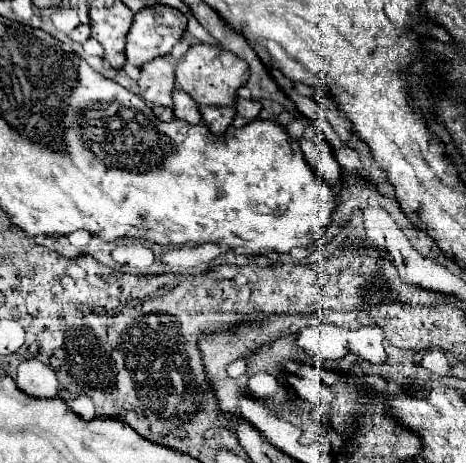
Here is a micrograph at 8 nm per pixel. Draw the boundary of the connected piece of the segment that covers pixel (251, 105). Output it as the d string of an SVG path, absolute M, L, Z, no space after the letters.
M239 97L235 109L237 109L237 115L235 115L233 125L235 125L235 127L241 127L241 125L247 125L247 123L251 123L253 119L257 119L257 115L259 115L259 111L261 111L261 103Z

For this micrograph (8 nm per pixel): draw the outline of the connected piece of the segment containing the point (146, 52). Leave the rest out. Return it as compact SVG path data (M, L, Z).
M165 5L141 9L127 35L127 61L135 67L143 67L151 59L167 55L183 35L185 27L187 19L177 9Z

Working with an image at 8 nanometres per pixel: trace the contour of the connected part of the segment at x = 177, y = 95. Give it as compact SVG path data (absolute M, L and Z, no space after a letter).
M175 89L173 91L173 111L175 111L175 117L181 119L181 121L187 121L187 123L201 123L201 113L199 113L199 105L181 89Z

